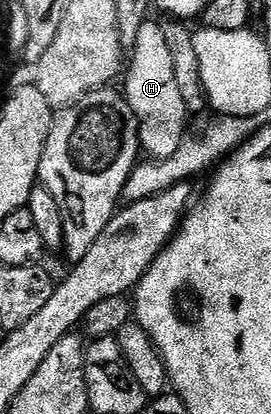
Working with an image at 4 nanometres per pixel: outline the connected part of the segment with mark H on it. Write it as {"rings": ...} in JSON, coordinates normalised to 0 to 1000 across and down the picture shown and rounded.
{"rings":[[[546,48],[520,58],[520,72],[506,77],[498,114],[476,126],[483,140],[483,162],[465,162],[461,188],[469,179],[469,217],[461,234],[469,249],[491,261],[498,287],[513,292],[513,348],[524,370],[557,386],[598,386],[638,377],[661,365],[661,350],[675,343],[675,329],[697,312],[697,268],[683,242],[668,242],[668,213],[653,213],[653,193],[638,184],[638,145],[624,128],[624,106],[609,97],[609,77],[598,60],[572,48]]]}

